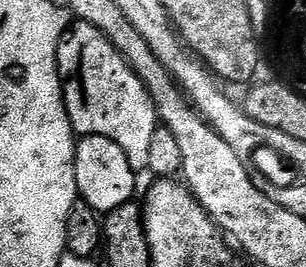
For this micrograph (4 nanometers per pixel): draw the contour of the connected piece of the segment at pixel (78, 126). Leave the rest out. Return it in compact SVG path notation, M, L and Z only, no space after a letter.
M85 21L72 24L55 48L55 68L72 130L85 137L113 139L129 159L131 169L146 170L149 143L153 143L157 128L155 104L147 87L105 34Z

